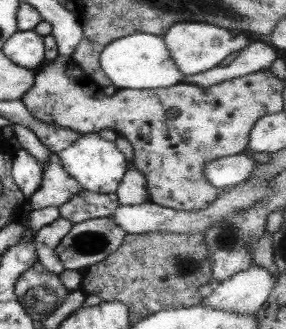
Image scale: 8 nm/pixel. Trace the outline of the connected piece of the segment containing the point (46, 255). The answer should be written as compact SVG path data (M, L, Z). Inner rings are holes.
M56 218L52 223L43 225L35 231L33 235L33 246L37 261L49 272L59 274L63 270L63 265L56 255L55 249L60 240L68 233L72 227L66 218Z

